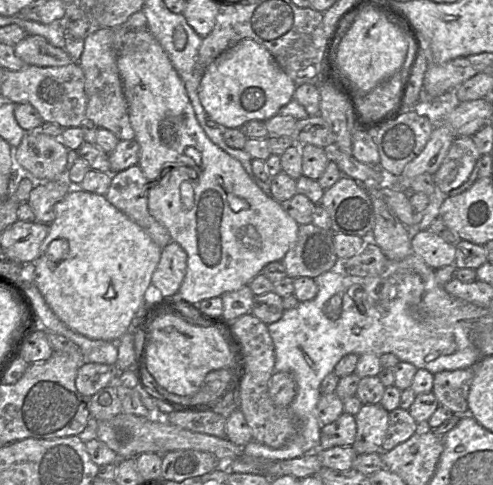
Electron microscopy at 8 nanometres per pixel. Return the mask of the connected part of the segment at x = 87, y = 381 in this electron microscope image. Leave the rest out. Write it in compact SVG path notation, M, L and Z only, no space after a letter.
M87 362L79 368L75 385L83 396L92 397L99 390L113 385L118 379L119 372L115 364Z

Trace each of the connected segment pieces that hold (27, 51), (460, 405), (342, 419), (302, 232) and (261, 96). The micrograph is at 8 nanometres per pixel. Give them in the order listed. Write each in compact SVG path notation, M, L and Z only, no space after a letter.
M28 35L13 46L14 53L29 66L55 67L72 63L68 53L39 35Z
M475 364L434 374L432 392L440 406L450 409L457 415L469 415L468 396L474 377Z
M343 413L334 422L322 426L319 449L327 450L336 446L351 447L354 444L355 439L355 416Z
M312 223L299 225L297 240L282 262L291 278L316 278L324 272L339 268L333 243L334 233Z
M244 38L223 51L203 73L198 95L214 121L227 128L240 128L251 120L266 121L292 99L297 85L263 45Z

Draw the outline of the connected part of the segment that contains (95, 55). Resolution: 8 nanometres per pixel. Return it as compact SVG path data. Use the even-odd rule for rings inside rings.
M139 11L132 14L120 26L100 28L85 38L84 50L78 62L85 77L86 119L92 121L98 128L110 130L119 140L132 140L135 133L130 124L128 104L117 67L117 55L128 31L146 27L147 18L142 11Z

